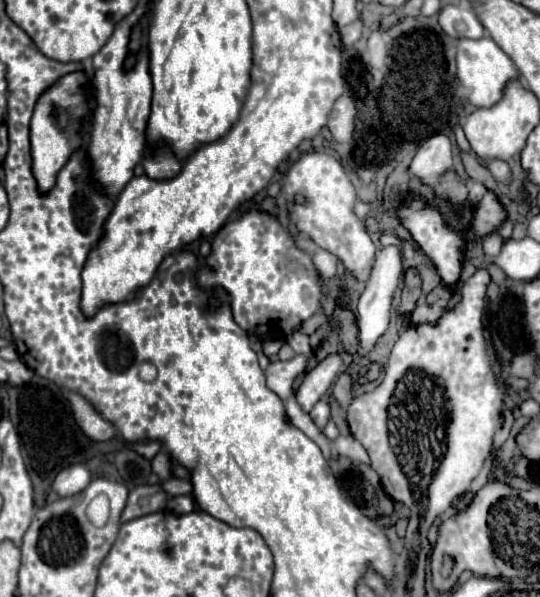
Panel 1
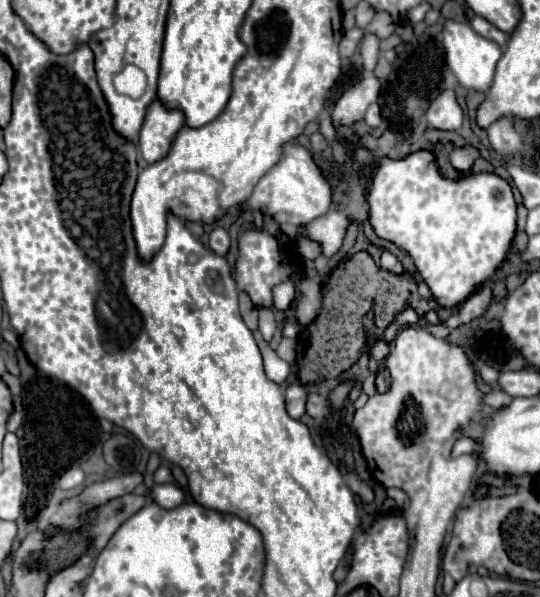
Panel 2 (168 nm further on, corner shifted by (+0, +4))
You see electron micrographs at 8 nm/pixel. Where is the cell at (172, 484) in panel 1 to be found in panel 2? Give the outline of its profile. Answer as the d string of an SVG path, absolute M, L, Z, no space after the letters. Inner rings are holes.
M161 464L161 466L153 472L153 480L155 480L155 484L173 482L173 476L171 476L171 468L169 468L169 464Z

